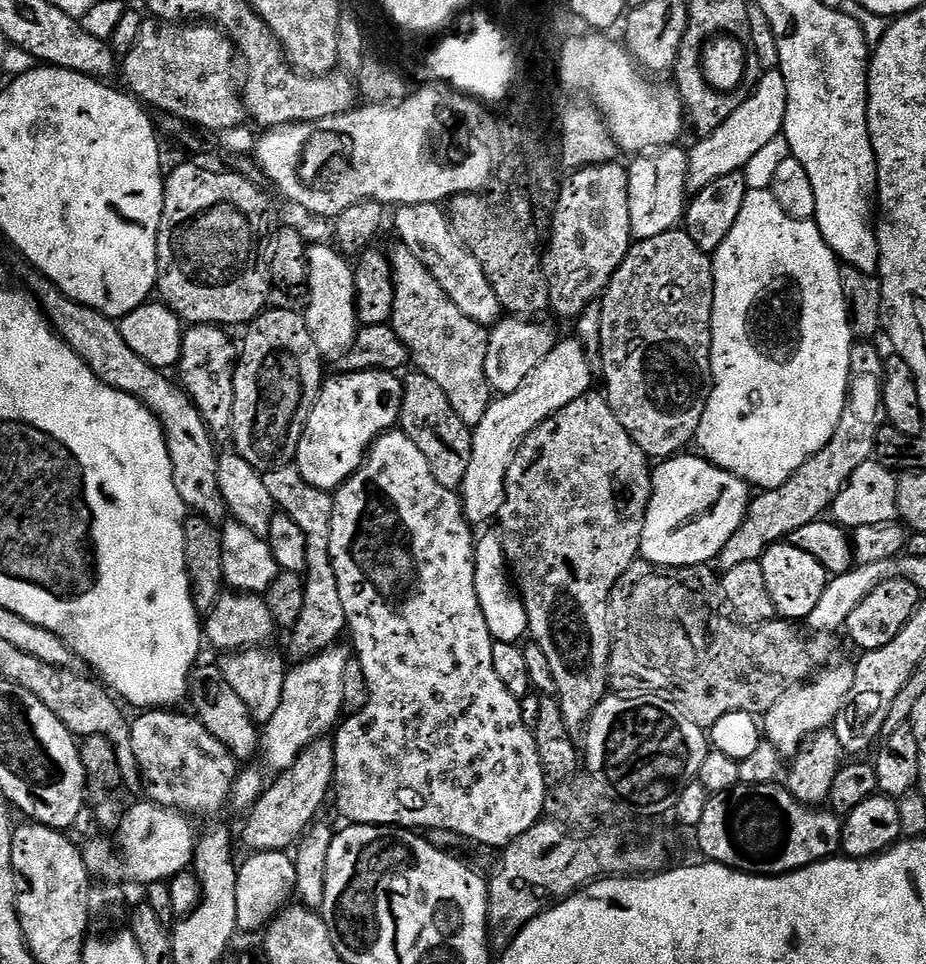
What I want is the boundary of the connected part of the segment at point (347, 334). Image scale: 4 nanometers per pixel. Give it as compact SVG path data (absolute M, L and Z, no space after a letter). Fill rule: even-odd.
M313 243L308 250L308 309L303 309L304 321L308 323L310 334L314 338L314 346L318 346L321 357L339 358L352 348L358 331L358 317L356 315L356 274L349 262L333 245Z

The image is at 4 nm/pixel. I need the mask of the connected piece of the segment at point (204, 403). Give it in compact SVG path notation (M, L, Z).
M197 324L184 333L180 351L179 383L196 404L202 418L213 434L231 433L234 418L234 374L238 359L238 344L227 336L223 327L215 324Z

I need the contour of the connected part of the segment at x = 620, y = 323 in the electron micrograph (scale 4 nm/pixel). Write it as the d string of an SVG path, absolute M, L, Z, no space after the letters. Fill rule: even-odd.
M673 230L666 234L658 234L655 238L636 240L631 250L626 254L622 266L613 274L611 282L604 289L604 295L599 301L600 317L602 318L602 334L600 335L600 350L598 359L604 367L604 388L608 405L614 410L618 422L626 426L630 438L638 442L638 446L650 458L671 458L683 453L687 444L691 445L696 439L696 431L702 422L702 414L706 410L708 393L712 386L712 315L714 314L714 270L712 256L700 249L694 243L694 238L683 230Z

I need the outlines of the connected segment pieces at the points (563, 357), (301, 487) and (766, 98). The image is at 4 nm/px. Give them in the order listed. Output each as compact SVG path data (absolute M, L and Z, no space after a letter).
M561 339L538 366L534 366L530 378L522 382L518 390L505 396L497 395L486 410L482 422L472 429L472 454L466 478L458 489L464 506L464 517L469 524L479 526L487 520L495 521L502 510L504 483L510 470L510 462L518 446L542 422L546 422L558 410L570 406L574 398L582 398L593 387L590 353L579 339Z
M295 466L286 468L275 468L263 473L266 482L266 490L270 490L270 498L275 502L277 509L285 512L294 522L298 522L302 534L306 534L306 570L302 573L304 577L304 589L306 590L306 606L302 606L302 618L290 629L292 636L292 648L300 655L300 658L311 658L326 649L333 647L341 635L345 635L348 623L346 622L346 610L342 610L342 598L338 594L338 574L334 574L334 562L330 558L330 526L334 518L334 496L333 493L323 492L318 486L310 486L306 478Z
M768 70L763 73L754 87L747 93L746 99L714 134L697 139L696 145L688 152L688 187L693 193L701 192L710 182L722 178L722 174L734 174L743 170L758 150L765 148L784 130L786 106L786 78L779 70Z

